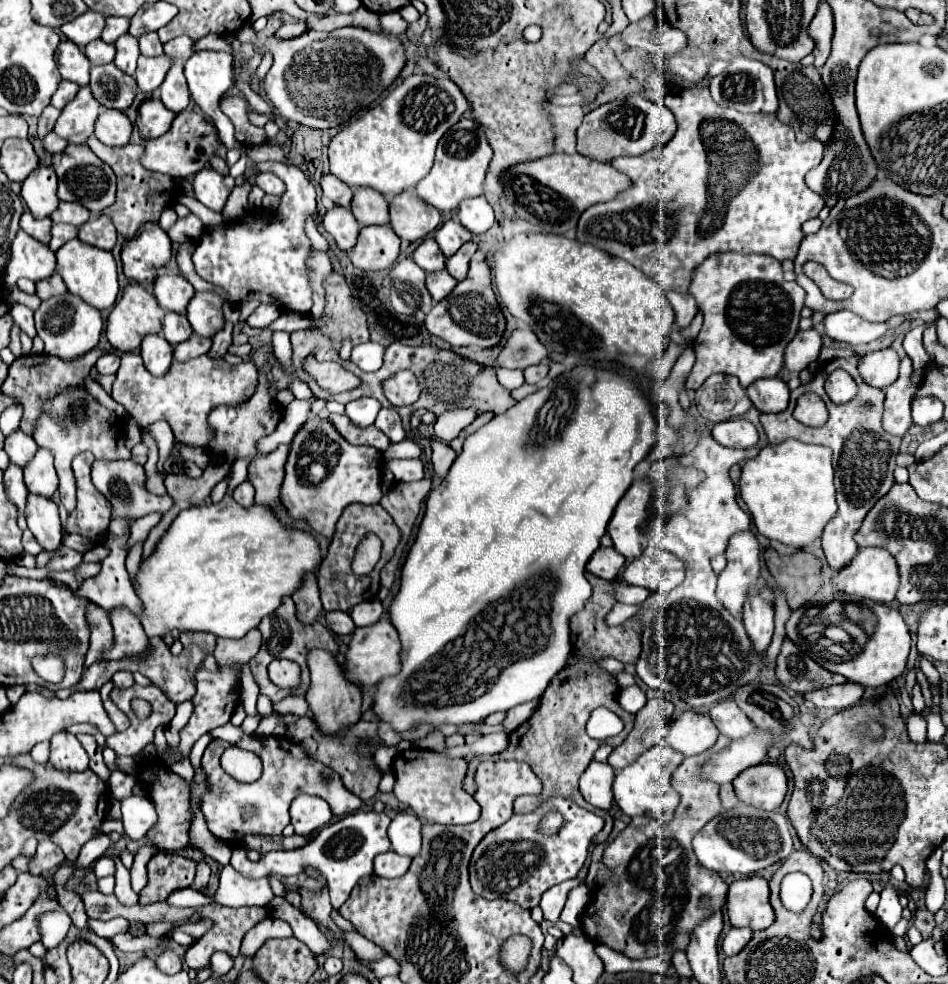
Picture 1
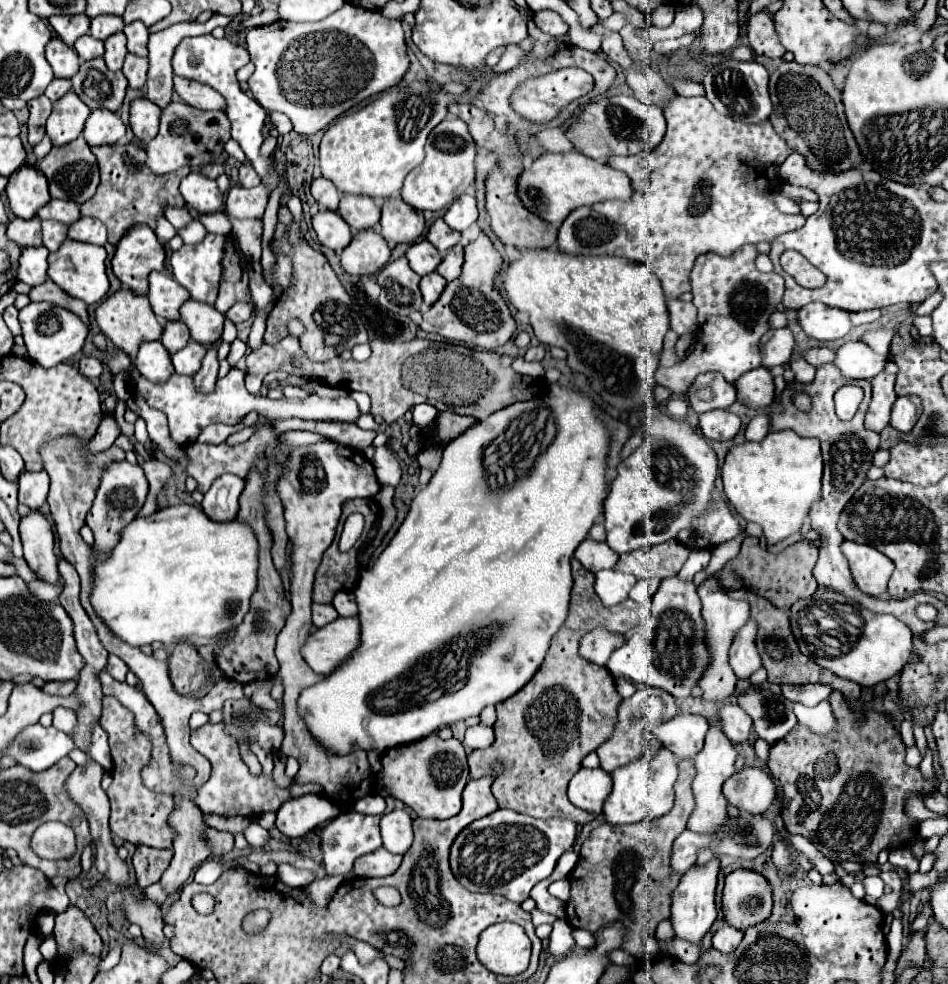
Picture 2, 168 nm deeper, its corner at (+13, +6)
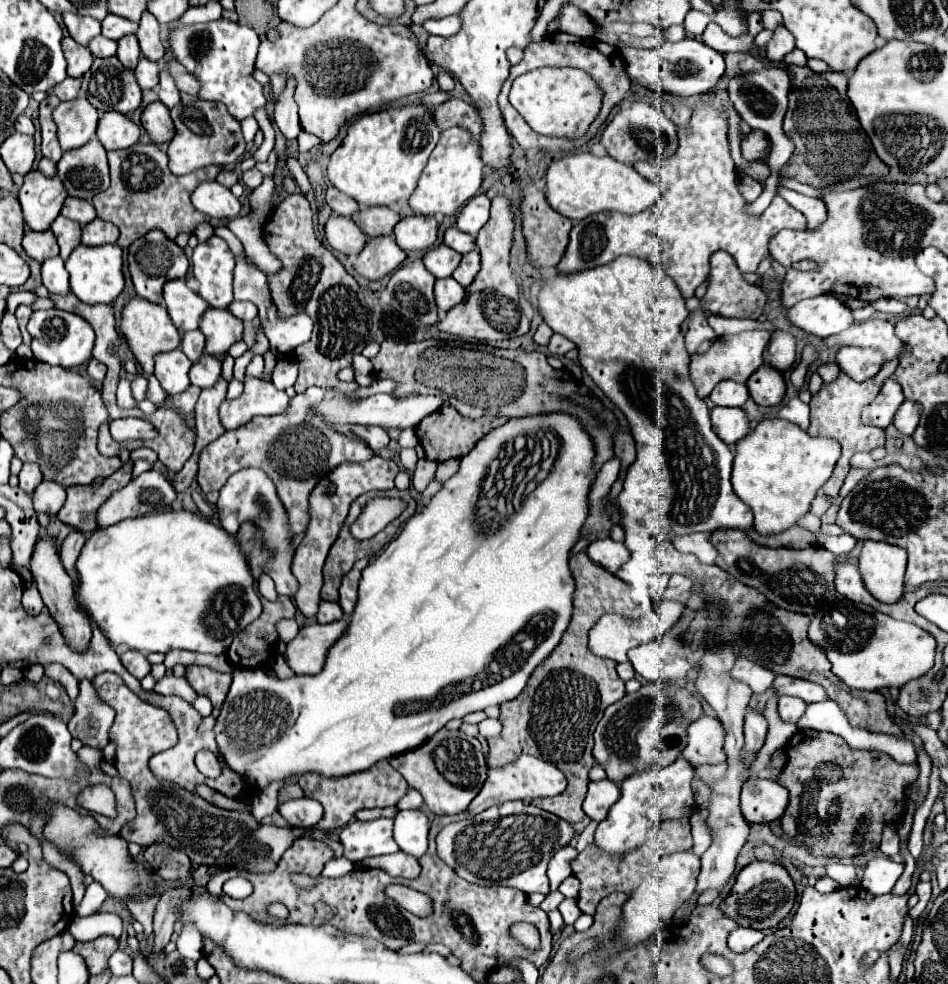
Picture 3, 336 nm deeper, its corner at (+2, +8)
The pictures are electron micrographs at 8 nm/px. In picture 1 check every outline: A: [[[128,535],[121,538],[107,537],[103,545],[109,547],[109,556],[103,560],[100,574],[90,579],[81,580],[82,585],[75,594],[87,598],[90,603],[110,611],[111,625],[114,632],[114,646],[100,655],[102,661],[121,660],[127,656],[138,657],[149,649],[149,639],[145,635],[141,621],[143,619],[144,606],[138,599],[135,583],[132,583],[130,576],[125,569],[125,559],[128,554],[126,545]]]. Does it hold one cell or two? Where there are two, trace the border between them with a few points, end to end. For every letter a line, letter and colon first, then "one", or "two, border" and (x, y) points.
A: two, border (109, 610), (126, 608), (140, 621)

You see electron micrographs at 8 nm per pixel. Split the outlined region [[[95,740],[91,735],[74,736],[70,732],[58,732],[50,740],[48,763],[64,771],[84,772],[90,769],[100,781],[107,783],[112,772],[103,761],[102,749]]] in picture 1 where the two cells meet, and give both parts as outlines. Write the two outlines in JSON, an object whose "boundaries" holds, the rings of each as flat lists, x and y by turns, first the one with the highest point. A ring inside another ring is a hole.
{"boundaries":[[[58,732,50,740,49,761,53,767,74,772,88,770,89,757,79,743,79,739,70,732]],[[79,734,76,737,89,757,88,769,93,771,96,777,100,778,100,781,107,783,112,772,103,761,102,749,96,744,96,739,86,734]]]}

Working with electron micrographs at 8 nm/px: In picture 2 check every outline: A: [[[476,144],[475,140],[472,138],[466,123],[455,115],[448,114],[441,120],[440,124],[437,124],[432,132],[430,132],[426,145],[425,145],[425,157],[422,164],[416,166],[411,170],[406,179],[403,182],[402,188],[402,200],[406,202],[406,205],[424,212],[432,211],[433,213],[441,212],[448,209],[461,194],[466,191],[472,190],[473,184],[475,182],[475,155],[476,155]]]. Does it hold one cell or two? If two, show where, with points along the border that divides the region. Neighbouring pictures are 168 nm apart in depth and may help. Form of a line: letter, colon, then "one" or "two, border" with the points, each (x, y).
A: one

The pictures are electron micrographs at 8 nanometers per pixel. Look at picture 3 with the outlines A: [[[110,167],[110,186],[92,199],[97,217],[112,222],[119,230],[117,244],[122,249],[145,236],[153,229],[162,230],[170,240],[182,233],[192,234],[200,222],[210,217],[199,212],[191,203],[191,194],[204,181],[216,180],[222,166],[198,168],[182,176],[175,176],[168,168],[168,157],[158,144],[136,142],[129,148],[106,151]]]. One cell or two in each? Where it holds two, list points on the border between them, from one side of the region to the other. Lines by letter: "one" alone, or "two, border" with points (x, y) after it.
A: one

